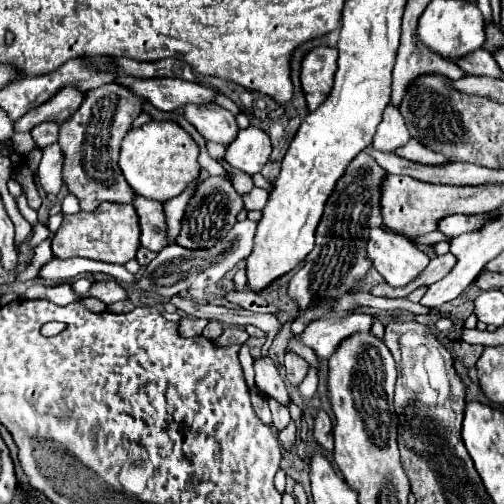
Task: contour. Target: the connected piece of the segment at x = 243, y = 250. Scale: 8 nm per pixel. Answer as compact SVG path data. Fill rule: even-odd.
M252 220L236 222L234 228L218 242L218 248L210 248L210 250L208 248L186 250L178 244L170 244L162 252L158 252L158 256L152 260L154 266L146 266L144 274L140 276L140 280L134 286L140 292L154 292L164 298L172 298L174 294L180 294L184 290L196 290L196 288L204 290L204 288L216 284L218 280L222 280L222 276L228 270L232 270L240 260L250 256L256 226L258 226L258 222L252 222Z

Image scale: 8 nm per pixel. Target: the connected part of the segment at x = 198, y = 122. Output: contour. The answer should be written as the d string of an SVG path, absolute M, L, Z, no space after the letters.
M186 104L184 106L184 118L206 138L218 144L228 146L236 134L238 134L238 124L232 112L218 104Z

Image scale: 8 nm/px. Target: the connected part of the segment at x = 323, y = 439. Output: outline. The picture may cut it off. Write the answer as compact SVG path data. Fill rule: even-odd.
M320 410L318 416L316 416L316 422L314 422L314 438L318 440L318 444L324 448L324 450L332 450L332 418L328 412Z

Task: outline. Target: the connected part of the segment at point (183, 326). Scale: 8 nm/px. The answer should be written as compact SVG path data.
M182 318L182 320L180 320L180 334L182 334L182 336L190 336L190 338L192 338L192 336L200 336L206 324L208 324L206 320Z

